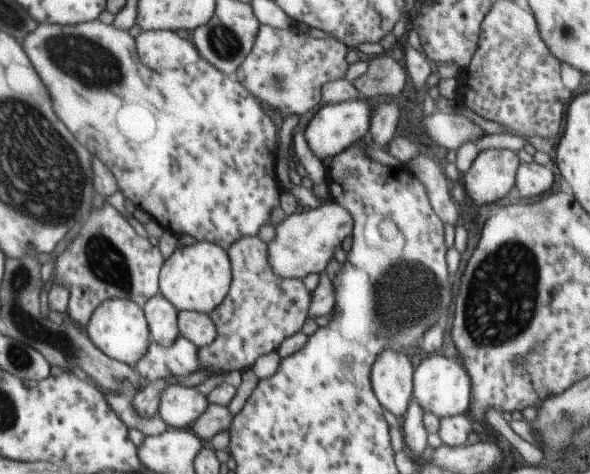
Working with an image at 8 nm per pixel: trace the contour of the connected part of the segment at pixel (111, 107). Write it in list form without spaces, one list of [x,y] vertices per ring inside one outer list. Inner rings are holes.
[[[99,19],[66,26],[40,24],[34,32],[30,32],[26,36],[24,44],[26,44],[26,52],[30,52],[30,60],[34,60],[34,68],[38,68],[38,72],[42,72],[42,80],[46,80],[48,90],[54,94],[54,102],[56,104],[60,102],[60,106],[54,106],[54,108],[58,108],[58,116],[62,112],[62,120],[66,120],[66,124],[70,124],[70,128],[74,128],[74,136],[78,136],[78,140],[82,140],[82,144],[88,142],[88,138],[90,138],[90,142],[94,144],[94,156],[98,156],[98,160],[102,160],[114,175],[125,204],[148,212],[151,218],[155,218],[164,229],[172,232],[176,237],[190,234],[198,241],[214,243],[225,250],[242,237],[257,236],[262,224],[271,223],[271,209],[274,206],[280,206],[280,186],[275,173],[276,162],[274,162],[274,150],[278,150],[276,128],[274,128],[272,120],[260,110],[258,100],[235,77],[225,75],[202,58],[180,70],[162,70],[161,72],[152,70],[140,59],[136,40],[129,35],[128,31],[117,29],[114,25],[104,24]]]

